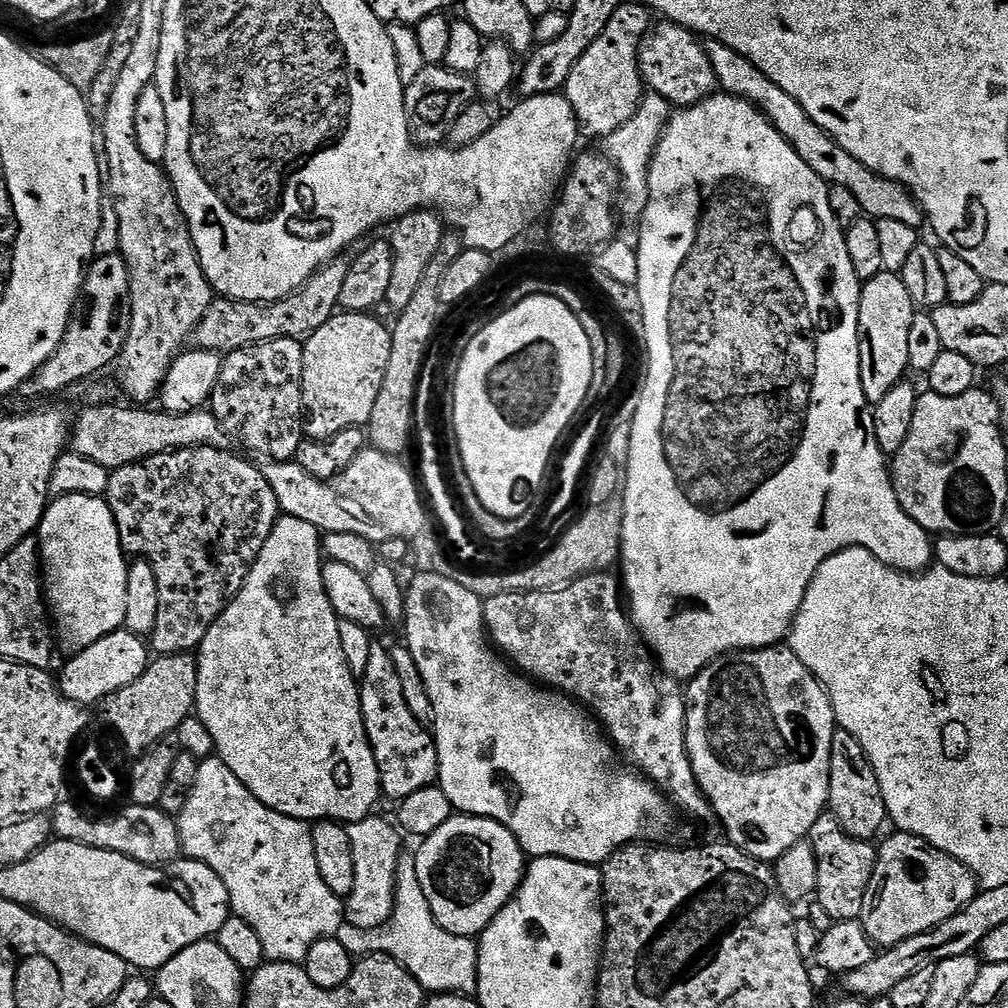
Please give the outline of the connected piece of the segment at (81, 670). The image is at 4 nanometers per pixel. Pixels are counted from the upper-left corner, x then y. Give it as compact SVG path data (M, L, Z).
M117 630L98 638L90 646L75 653L58 672L58 687L65 700L72 700L81 706L99 705L114 690L122 690L122 686L130 686L138 674L148 669L150 648L141 637L127 630Z

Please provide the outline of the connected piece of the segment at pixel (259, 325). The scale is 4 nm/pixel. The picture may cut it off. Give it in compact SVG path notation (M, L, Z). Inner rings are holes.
M344 258L323 264L297 292L281 300L271 300L268 304L252 304L249 300L213 299L212 305L192 331L191 343L202 350L227 354L267 340L307 338L314 330L318 330L318 326L335 316L340 308L348 265L349 261Z

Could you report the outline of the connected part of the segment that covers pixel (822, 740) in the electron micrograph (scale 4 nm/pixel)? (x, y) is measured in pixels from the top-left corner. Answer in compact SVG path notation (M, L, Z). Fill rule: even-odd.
M773 646L771 648L750 648L738 652L728 652L716 660L712 660L705 668L701 668L698 675L687 681L686 703L686 750L690 758L690 766L694 770L694 778L698 778L698 784L706 794L715 819L720 819L724 827L727 843L733 844L738 850L742 850L747 856L755 860L774 862L790 846L794 846L800 840L807 837L808 831L818 822L818 818L825 815L828 808L828 795L830 794L830 742L834 742L834 734L838 731L836 715L832 709L830 698L826 690L818 682L806 666L787 646Z

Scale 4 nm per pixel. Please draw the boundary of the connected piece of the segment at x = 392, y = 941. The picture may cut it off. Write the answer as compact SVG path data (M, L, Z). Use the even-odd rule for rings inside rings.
M408 854L401 855L396 871L396 897L392 916L386 925L387 932L388 937L385 938L383 947L407 972L414 974L425 993L455 994L469 998L476 996L477 941L471 936L455 936L450 934L450 930L442 930L442 926L438 926L430 910L430 902L426 902L426 894L422 894L415 859Z

